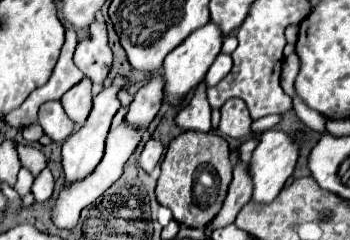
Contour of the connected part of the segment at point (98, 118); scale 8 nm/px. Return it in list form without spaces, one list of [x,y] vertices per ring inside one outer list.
[[[114,77],[110,83],[104,85],[104,89],[92,99],[92,111],[84,123],[82,129],[78,129],[76,133],[72,133],[64,145],[62,145],[62,165],[64,165],[64,175],[66,181],[78,181],[80,177],[86,177],[88,173],[92,173],[92,169],[96,169],[96,165],[100,163],[100,157],[104,155],[104,141],[110,129],[110,121],[114,117],[114,113],[118,111],[118,91],[128,83],[126,77]]]

